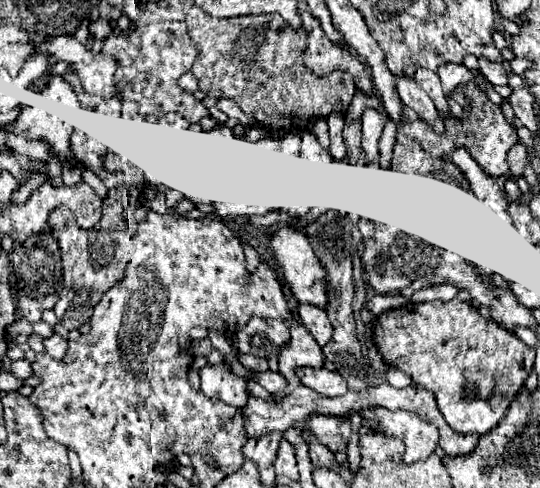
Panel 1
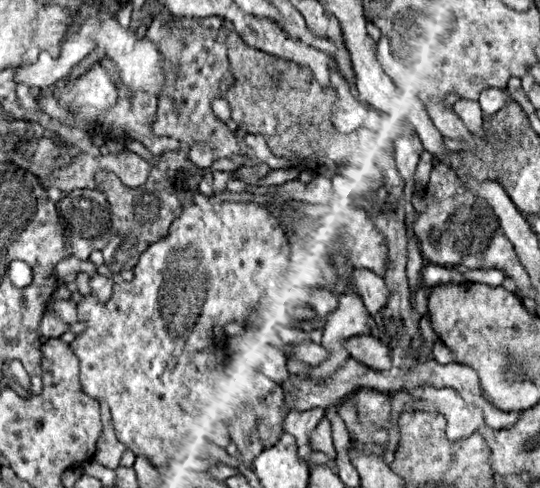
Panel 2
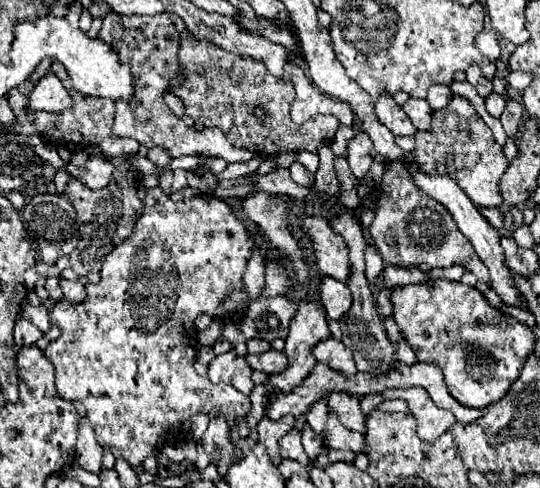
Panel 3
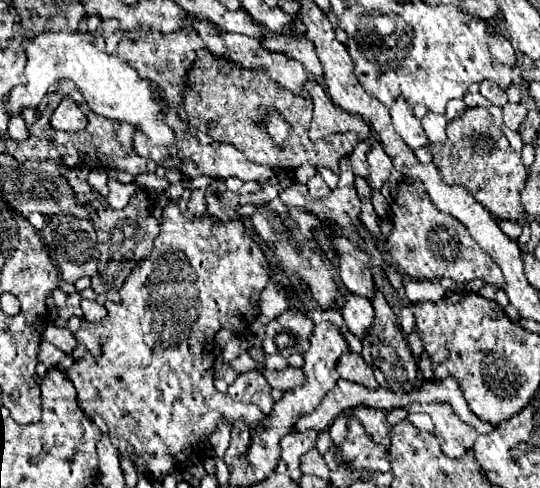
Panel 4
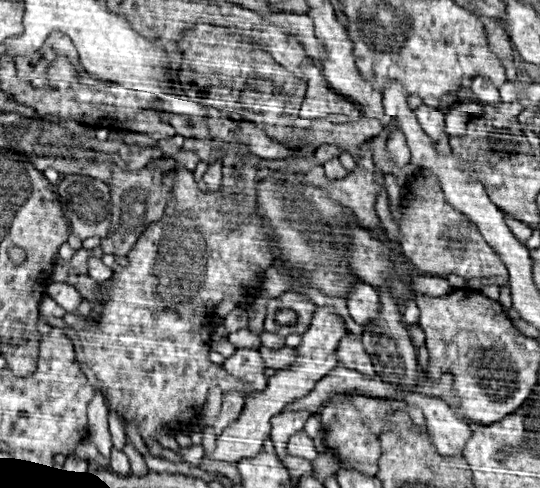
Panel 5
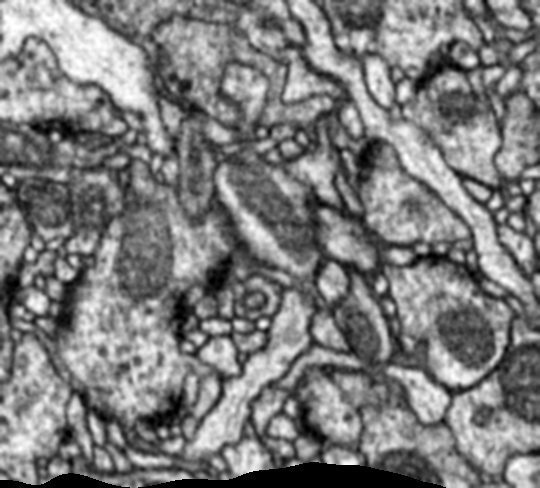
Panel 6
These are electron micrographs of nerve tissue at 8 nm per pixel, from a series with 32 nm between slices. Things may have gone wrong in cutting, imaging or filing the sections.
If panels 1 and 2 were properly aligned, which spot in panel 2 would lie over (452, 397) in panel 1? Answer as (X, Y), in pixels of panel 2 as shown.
(497, 377)

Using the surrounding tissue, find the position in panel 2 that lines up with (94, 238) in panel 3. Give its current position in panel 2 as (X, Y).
(129, 236)

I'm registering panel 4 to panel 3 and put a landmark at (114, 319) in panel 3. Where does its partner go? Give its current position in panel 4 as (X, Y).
(135, 338)

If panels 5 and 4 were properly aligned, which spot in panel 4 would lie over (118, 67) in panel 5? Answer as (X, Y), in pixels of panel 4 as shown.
(124, 106)

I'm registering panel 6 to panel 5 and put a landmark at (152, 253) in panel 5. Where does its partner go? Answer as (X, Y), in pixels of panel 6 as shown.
(116, 249)

